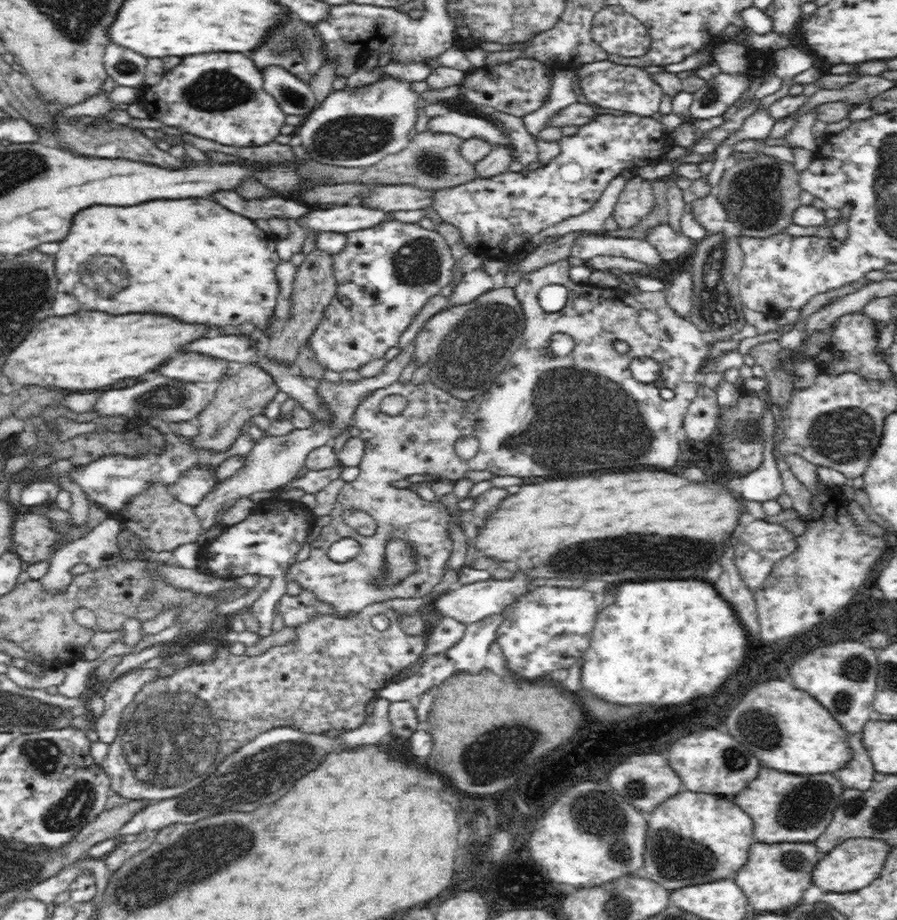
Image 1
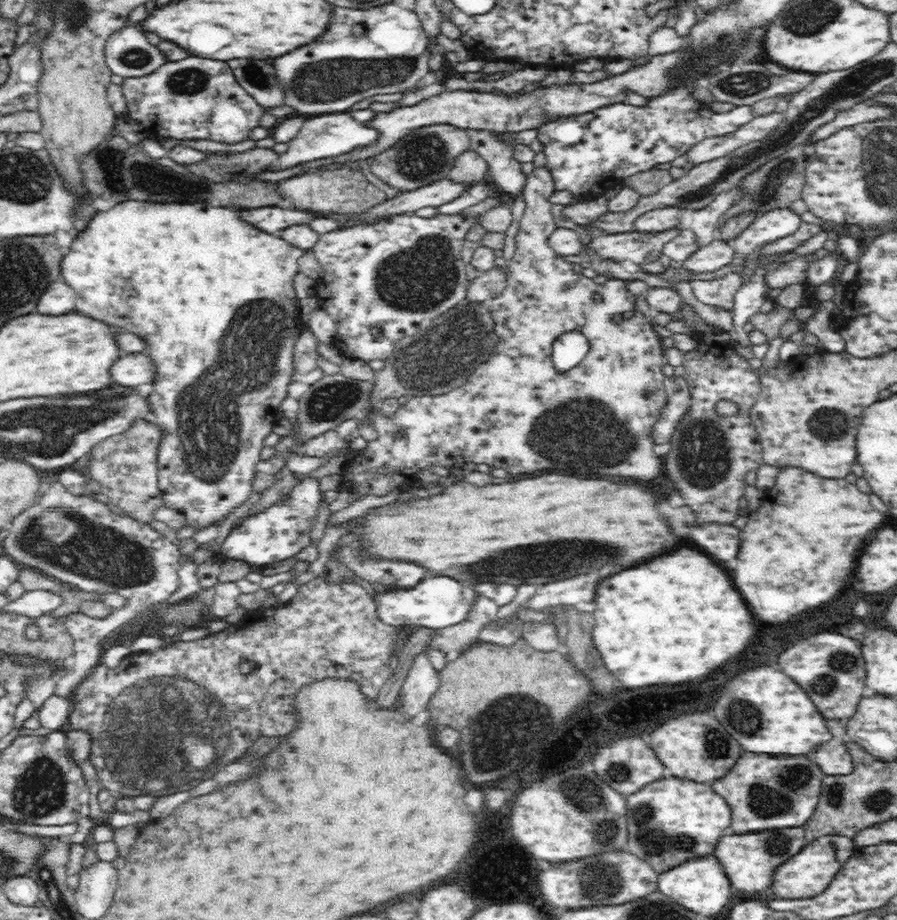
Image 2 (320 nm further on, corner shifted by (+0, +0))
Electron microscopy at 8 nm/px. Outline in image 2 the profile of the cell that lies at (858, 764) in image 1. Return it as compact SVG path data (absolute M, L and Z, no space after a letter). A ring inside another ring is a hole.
M830 720L827 722L827 726L833 735L832 740L824 742L816 752L814 752L814 762L824 771L824 774L830 776L846 776L854 772L854 763L852 755L848 752L848 740L847 735L847 724L846 722Z

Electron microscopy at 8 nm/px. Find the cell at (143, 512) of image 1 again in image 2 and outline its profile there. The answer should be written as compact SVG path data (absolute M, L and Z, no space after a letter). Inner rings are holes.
M140 420L126 432L110 436L91 449L86 474L101 486L100 498L118 506L125 516L141 522L156 522L156 512L164 508L164 497L158 486L158 458L164 431L158 423Z

